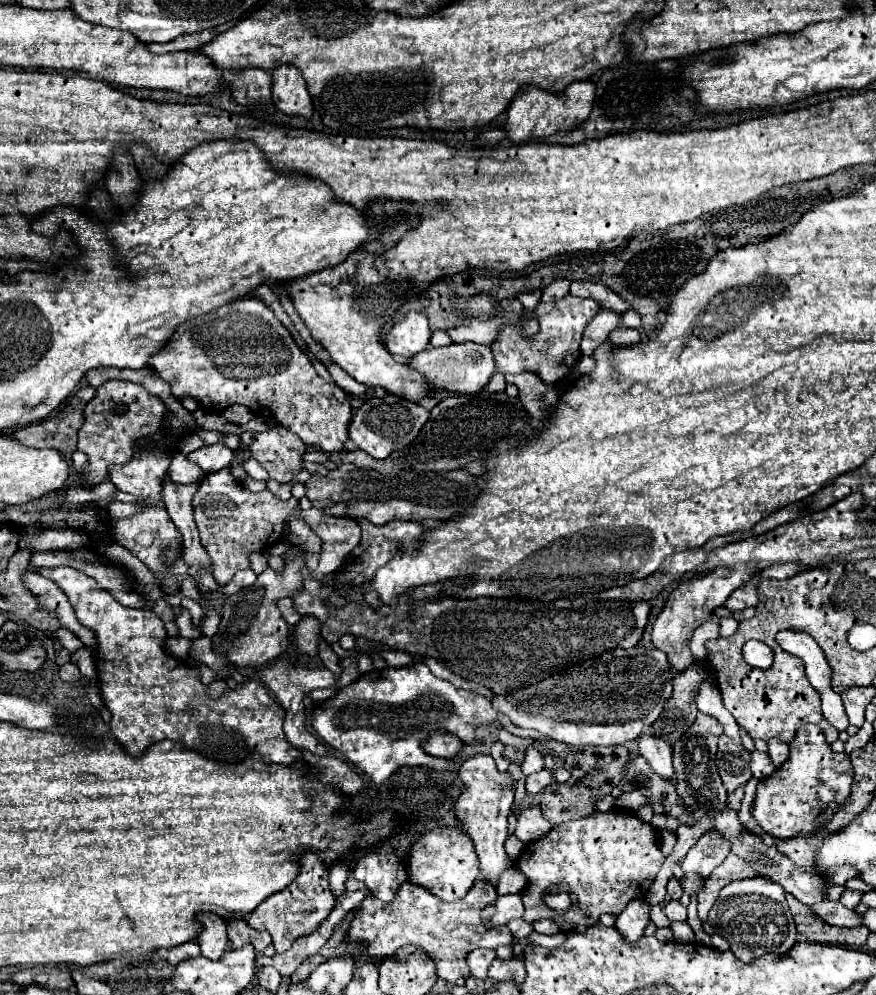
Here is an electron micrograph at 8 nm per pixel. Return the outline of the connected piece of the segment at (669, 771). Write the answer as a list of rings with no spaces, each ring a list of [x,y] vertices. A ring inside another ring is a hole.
[[[651,730],[643,732],[639,740],[639,754],[649,762],[655,774],[659,774],[665,780],[673,780],[675,772],[671,766],[671,746],[663,740],[657,740]]]

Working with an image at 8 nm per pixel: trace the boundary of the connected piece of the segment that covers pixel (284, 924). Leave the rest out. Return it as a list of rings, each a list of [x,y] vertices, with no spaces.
[[[305,852],[303,856],[299,856],[299,874],[295,876],[295,880],[285,890],[273,894],[269,900],[259,904],[259,908],[255,908],[249,914],[247,922],[251,924],[251,928],[267,930],[273,938],[275,950],[285,952],[291,948],[295,938],[313,932],[319,926],[319,922],[331,912],[333,906],[335,906],[335,896],[329,888],[327,864],[315,852]]]

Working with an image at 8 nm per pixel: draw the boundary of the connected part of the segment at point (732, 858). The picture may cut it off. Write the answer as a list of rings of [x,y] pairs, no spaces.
[[[730,853],[727,860],[711,872],[711,876],[705,882],[705,890],[697,896],[697,900],[699,900],[699,918],[703,922],[707,920],[707,912],[713,906],[713,902],[715,902],[715,898],[717,898],[717,894],[723,886],[727,886],[729,882],[756,876],[757,872],[753,871],[749,864],[742,861],[735,854]]]

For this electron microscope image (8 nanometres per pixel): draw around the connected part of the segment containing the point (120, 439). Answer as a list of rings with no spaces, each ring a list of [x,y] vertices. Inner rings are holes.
[[[107,380],[85,406],[85,424],[79,430],[77,450],[85,452],[89,458],[89,464],[83,470],[83,486],[93,488],[103,480],[109,480],[109,466],[129,462],[135,454],[135,444],[155,446],[163,454],[179,450],[179,436],[165,426],[167,418],[169,410],[165,404],[157,396],[151,396],[143,386],[127,380]],[[119,406],[127,406],[127,410],[117,414]]]

